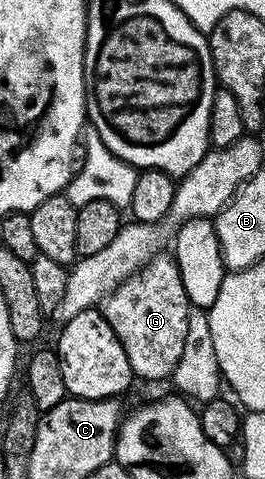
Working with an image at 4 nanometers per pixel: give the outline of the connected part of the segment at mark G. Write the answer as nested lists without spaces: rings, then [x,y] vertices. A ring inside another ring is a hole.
[[[178,272],[171,273],[152,274],[149,278],[144,278],[143,273],[133,274],[106,295],[102,303],[104,318],[110,328],[114,328],[114,336],[118,336],[122,348],[126,348],[133,375],[148,382],[171,379],[186,345],[190,303],[186,288],[182,288],[182,276]]]

